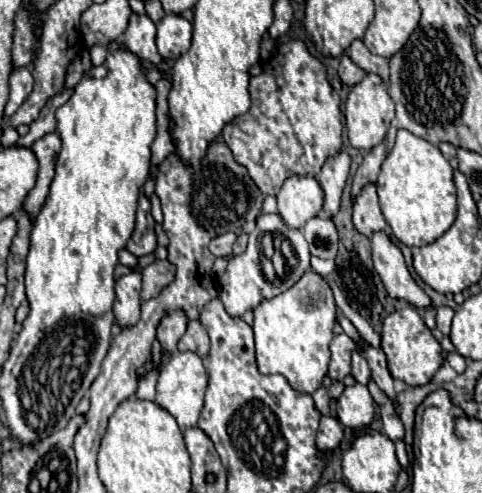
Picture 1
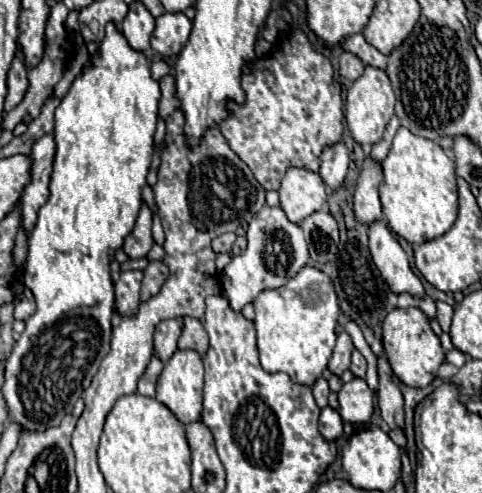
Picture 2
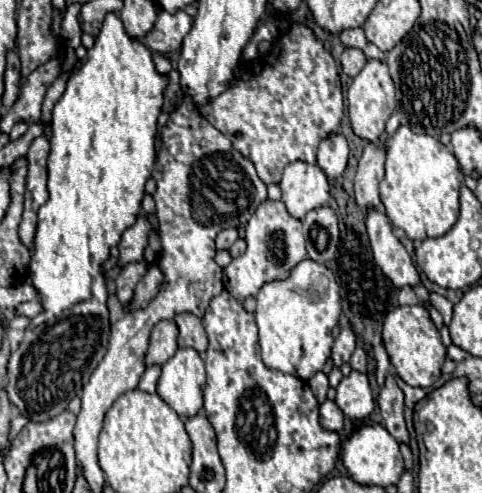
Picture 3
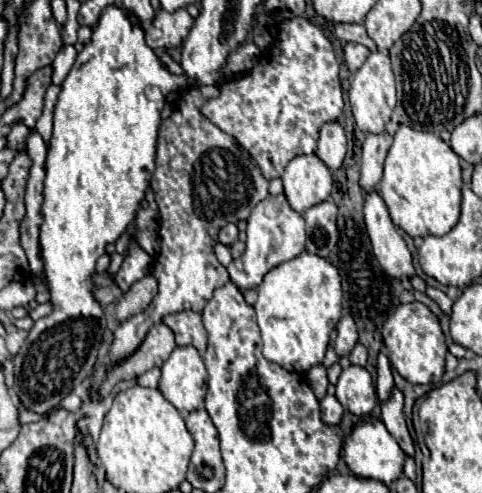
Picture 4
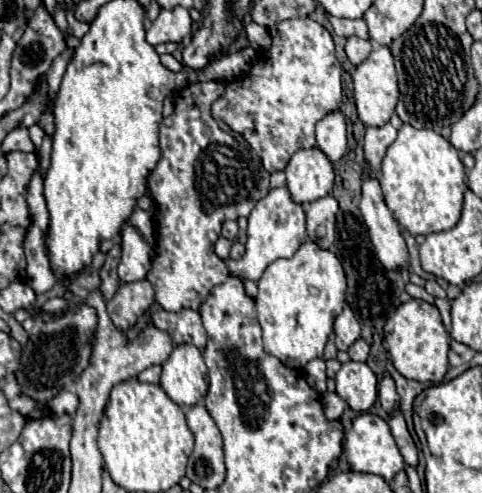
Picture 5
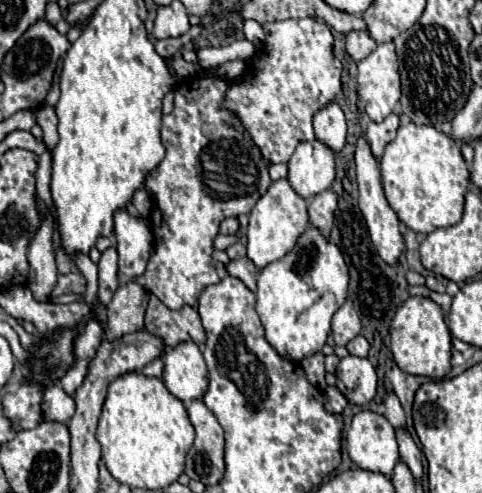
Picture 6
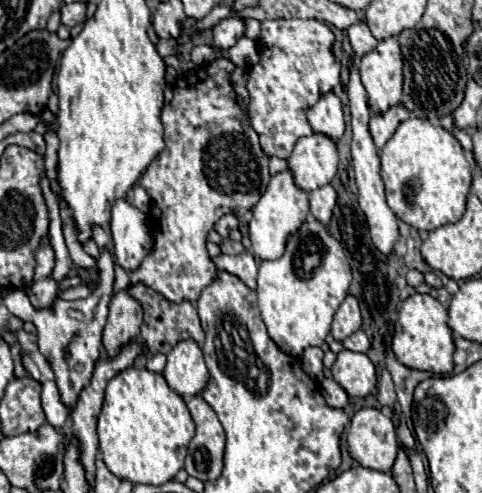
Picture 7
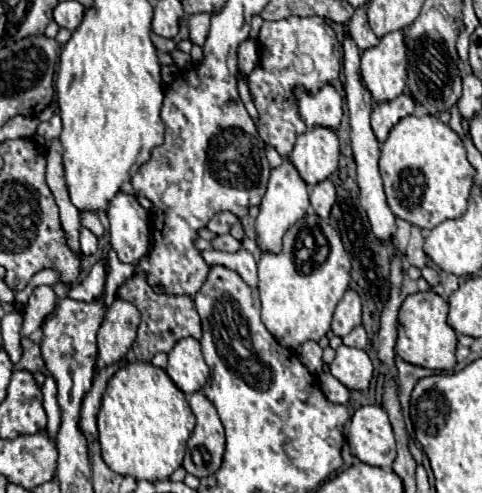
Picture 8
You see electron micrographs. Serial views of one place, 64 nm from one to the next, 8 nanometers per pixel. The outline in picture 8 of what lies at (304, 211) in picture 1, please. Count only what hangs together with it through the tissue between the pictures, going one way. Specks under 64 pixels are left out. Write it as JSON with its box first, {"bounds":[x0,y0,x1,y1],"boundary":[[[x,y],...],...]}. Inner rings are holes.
{"bounds":[290,126,338,186],"boundary":[[[314,126],[300,134],[290,154],[292,164],[310,186],[326,180],[338,168],[338,158],[338,136],[326,126]]]}

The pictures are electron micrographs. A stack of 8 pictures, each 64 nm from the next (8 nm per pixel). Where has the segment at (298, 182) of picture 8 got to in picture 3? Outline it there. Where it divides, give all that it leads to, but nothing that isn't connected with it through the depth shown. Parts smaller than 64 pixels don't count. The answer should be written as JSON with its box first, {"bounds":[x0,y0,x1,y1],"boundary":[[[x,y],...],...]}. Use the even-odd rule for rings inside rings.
{"bounds":[226,200,306,300],"boundary":[[[264,200],[258,210],[252,214],[252,218],[246,224],[246,252],[238,258],[234,258],[226,268],[226,288],[238,298],[244,300],[248,296],[256,296],[256,292],[266,284],[268,280],[280,280],[288,276],[288,268],[292,264],[298,264],[304,260],[306,246],[304,246],[304,234],[302,234],[302,222],[288,214],[282,200]]]}

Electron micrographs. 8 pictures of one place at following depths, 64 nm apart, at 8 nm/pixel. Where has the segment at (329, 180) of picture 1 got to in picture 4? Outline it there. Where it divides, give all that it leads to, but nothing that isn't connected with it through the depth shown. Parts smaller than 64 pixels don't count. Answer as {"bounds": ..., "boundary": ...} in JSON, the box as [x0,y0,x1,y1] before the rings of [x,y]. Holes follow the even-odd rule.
{"bounds":[316,120,346,170],"boundary":[[[338,120],[336,122],[328,122],[328,124],[324,124],[320,128],[316,154],[332,170],[342,166],[342,160],[346,156],[346,134],[344,134],[344,128],[342,128],[342,124]]]}

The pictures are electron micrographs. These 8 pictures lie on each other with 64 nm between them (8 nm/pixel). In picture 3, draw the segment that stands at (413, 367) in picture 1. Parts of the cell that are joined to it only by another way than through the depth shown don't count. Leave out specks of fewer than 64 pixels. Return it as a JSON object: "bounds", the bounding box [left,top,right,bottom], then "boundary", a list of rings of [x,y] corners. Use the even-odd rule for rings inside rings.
{"bounds":[382,304,446,388],"boundary":[[[420,304],[414,306],[398,306],[392,310],[384,320],[382,330],[384,346],[390,356],[390,364],[394,366],[396,374],[410,386],[428,388],[440,378],[440,368],[446,358],[446,348],[440,340],[440,332],[434,326],[428,310]]]}

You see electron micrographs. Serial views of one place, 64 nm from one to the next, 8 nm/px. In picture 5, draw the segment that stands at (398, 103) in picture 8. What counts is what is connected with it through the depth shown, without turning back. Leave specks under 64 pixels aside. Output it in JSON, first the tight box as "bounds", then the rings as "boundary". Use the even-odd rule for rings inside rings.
{"bounds":[364,122,396,172],"boundary":[[[386,122],[380,128],[366,126],[366,138],[364,138],[364,158],[368,160],[372,172],[378,172],[380,162],[388,150],[388,146],[396,140],[396,128]]]}

